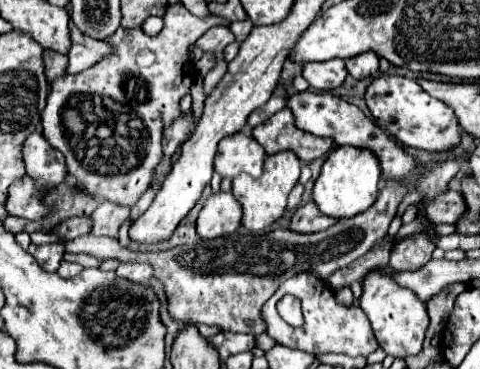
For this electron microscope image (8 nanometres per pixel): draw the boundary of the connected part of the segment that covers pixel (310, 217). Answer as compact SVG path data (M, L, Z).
M314 201L306 203L304 207L296 209L292 221L290 221L290 229L296 233L316 233L326 229L326 225L334 225L338 219L322 215L320 209L316 207Z

